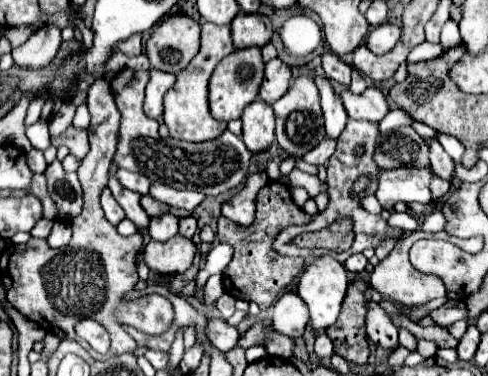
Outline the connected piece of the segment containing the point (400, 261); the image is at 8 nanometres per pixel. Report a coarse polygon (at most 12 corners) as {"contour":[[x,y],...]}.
{"contour":[[424,234],[396,242],[370,274],[384,298],[404,306],[446,294],[442,280],[416,272],[408,250]]}

